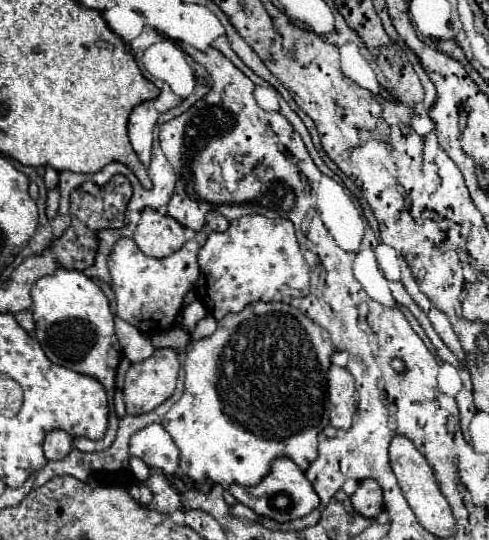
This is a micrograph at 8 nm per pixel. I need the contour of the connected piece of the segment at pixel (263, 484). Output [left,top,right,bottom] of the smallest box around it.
[229,458,319,522]

